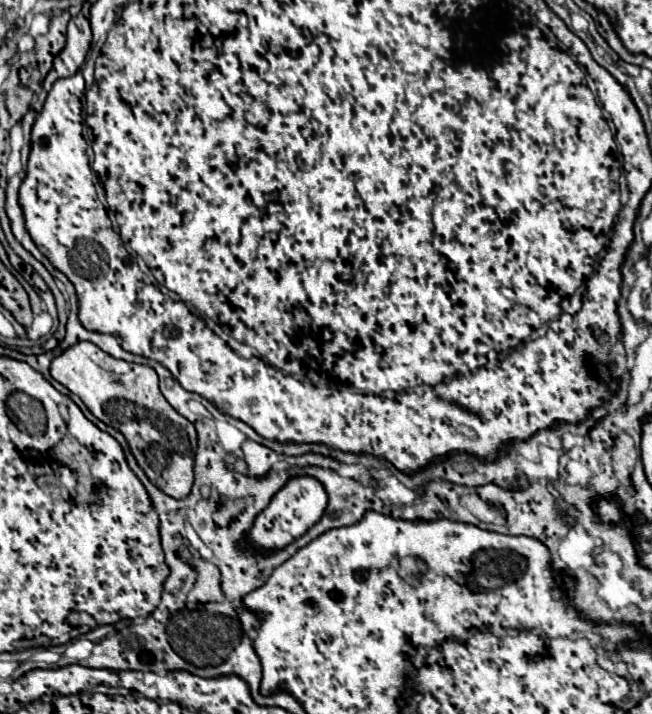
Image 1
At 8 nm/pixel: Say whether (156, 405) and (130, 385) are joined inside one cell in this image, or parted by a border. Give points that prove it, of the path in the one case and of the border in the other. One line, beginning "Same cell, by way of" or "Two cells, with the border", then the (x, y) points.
Same cell, by way of (152, 405)

